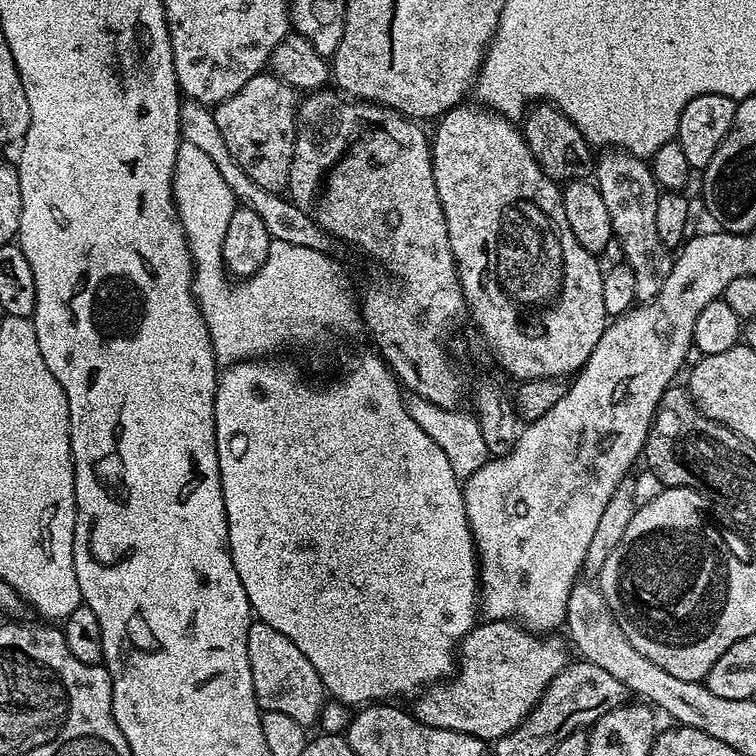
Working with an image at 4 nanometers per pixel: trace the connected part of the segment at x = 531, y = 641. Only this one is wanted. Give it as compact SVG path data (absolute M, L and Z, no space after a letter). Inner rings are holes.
M510 620L477 623L460 641L458 671L455 675L425 687L415 697L417 700L414 715L417 721L428 724L431 728L470 734L485 742L495 742L506 733L512 732L528 717L532 707L542 698L546 686L566 666L563 642L548 639L552 638L537 638L529 629Z

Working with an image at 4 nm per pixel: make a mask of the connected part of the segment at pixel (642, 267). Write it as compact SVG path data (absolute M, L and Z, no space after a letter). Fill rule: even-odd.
M601 151L594 164L594 183L602 198L606 198L606 210L610 210L612 231L618 244L620 240L623 259L634 270L636 299L651 302L662 290L664 280L672 269L674 256L662 238L658 238L658 225L654 218L662 189L654 178L649 161L629 152Z

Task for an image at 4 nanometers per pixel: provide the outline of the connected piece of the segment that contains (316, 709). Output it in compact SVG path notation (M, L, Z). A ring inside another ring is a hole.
M254 622L248 631L248 657L250 658L250 674L258 706L264 712L277 712L294 718L294 722L305 726L315 725L326 705L326 689L320 681L318 670L274 626L263 622Z

